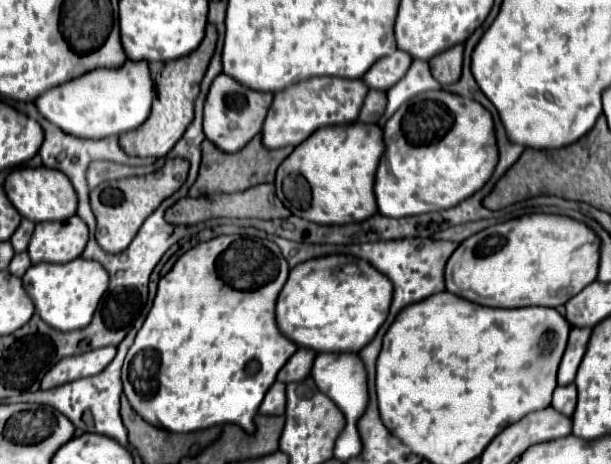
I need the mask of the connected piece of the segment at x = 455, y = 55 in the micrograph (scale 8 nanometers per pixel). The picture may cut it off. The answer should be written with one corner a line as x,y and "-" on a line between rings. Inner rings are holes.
463,45
449,47
449,51
445,51
445,55
437,55
437,59
429,59
431,73
441,85
449,85
449,83
459,81
461,63
463,63

